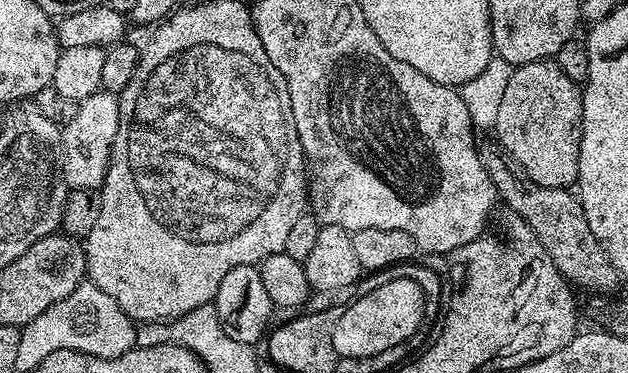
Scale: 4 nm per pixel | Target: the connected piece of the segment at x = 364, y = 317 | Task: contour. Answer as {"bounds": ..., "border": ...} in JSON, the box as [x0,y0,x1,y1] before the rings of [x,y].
{"bounds":[333,279,425,357],"border":[[[395,279],[375,291],[356,296],[354,300],[347,310],[344,308],[340,312],[333,327],[333,347],[339,357],[378,355],[419,333],[419,324],[425,314],[425,298],[422,287],[413,279]]]}

